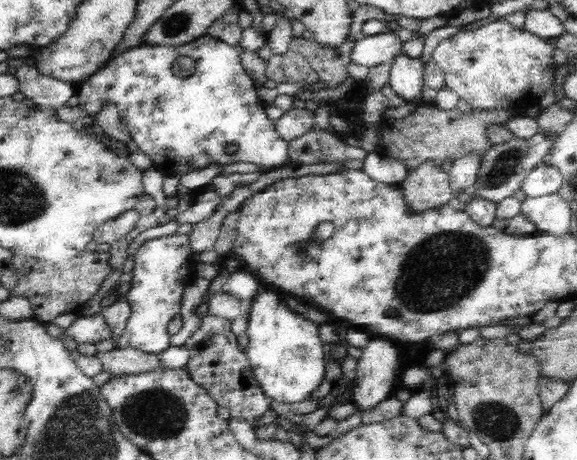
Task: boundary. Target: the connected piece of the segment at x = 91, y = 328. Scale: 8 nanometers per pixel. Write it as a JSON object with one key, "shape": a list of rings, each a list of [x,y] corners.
{"shape":[[[101,314],[92,316],[78,315],[78,318],[64,329],[62,335],[61,339],[71,339],[77,345],[79,343],[96,344],[99,341],[103,341],[103,339],[110,338],[110,329]]]}

